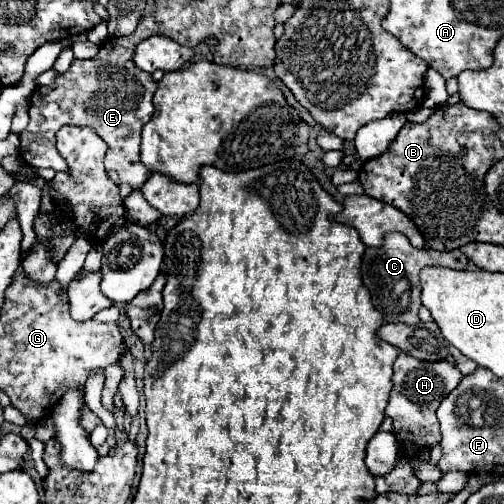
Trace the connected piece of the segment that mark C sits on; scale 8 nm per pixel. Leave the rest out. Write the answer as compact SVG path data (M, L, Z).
M392 233L386 235L384 245L380 249L368 247L362 259L362 279L372 295L374 307L384 315L386 323L406 323L416 325L420 323L418 311L420 303L420 269L430 265L446 265L450 269L466 269L468 259L462 251L436 251L436 249L416 249L410 245L406 235Z

